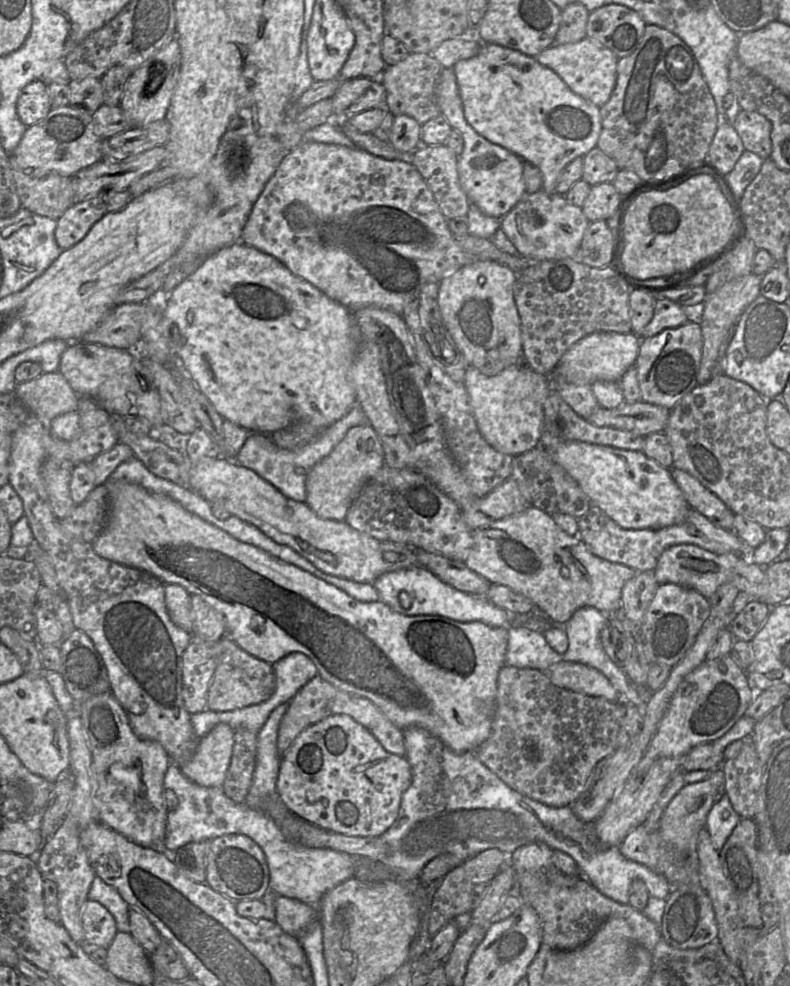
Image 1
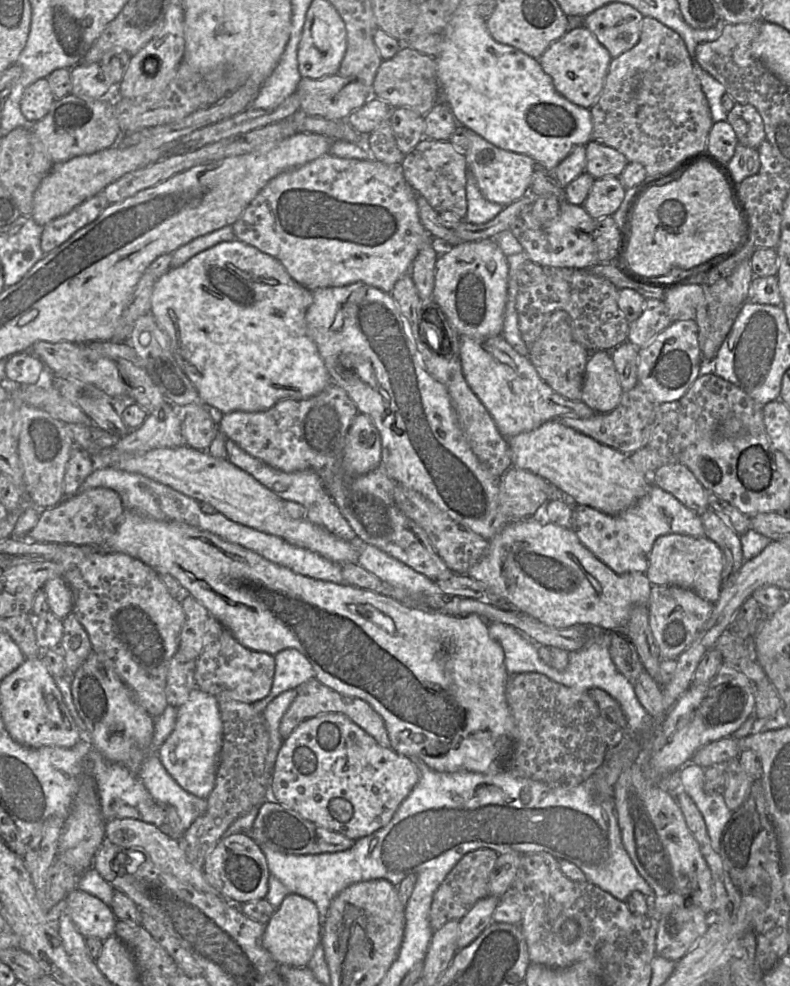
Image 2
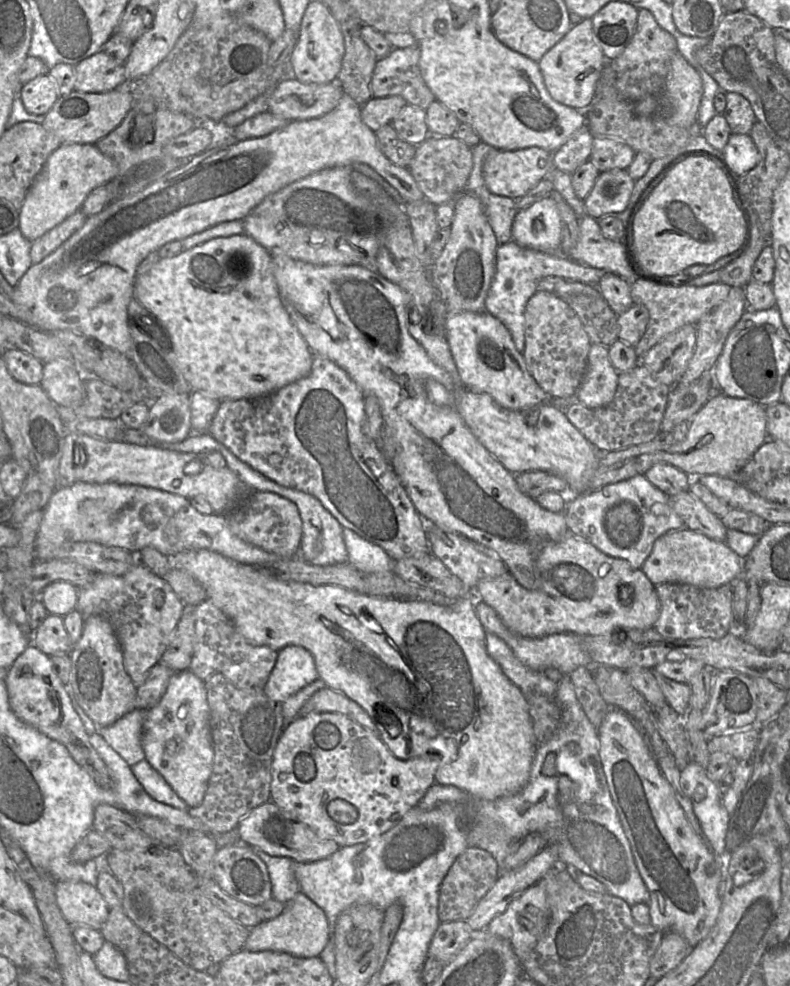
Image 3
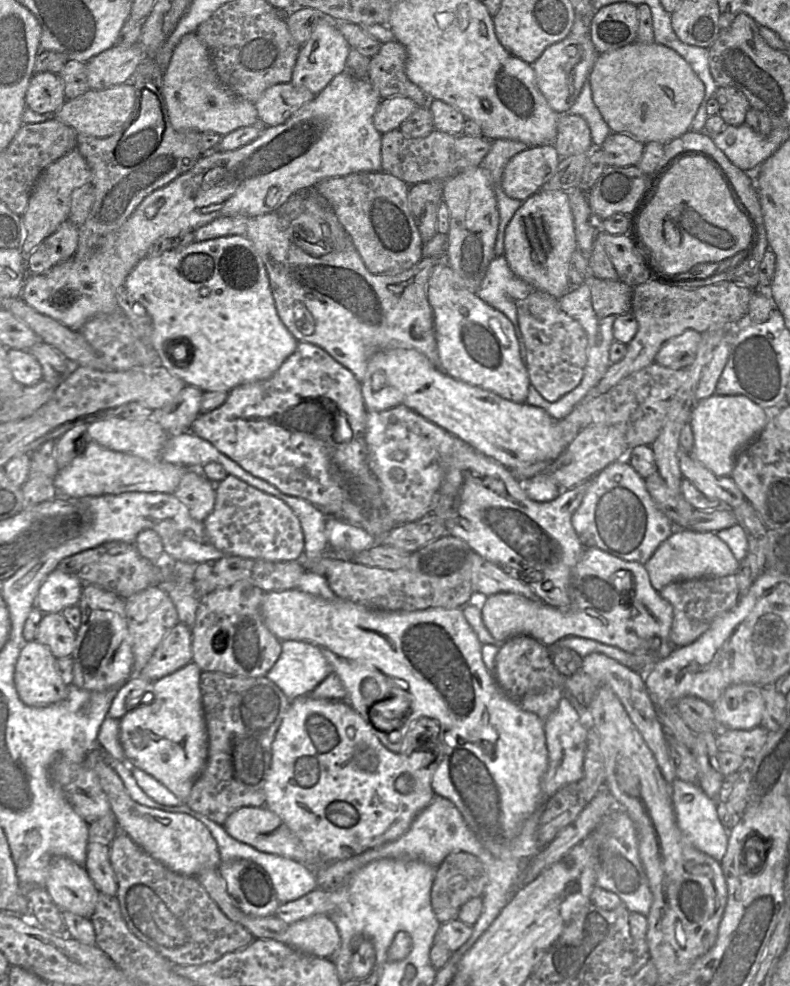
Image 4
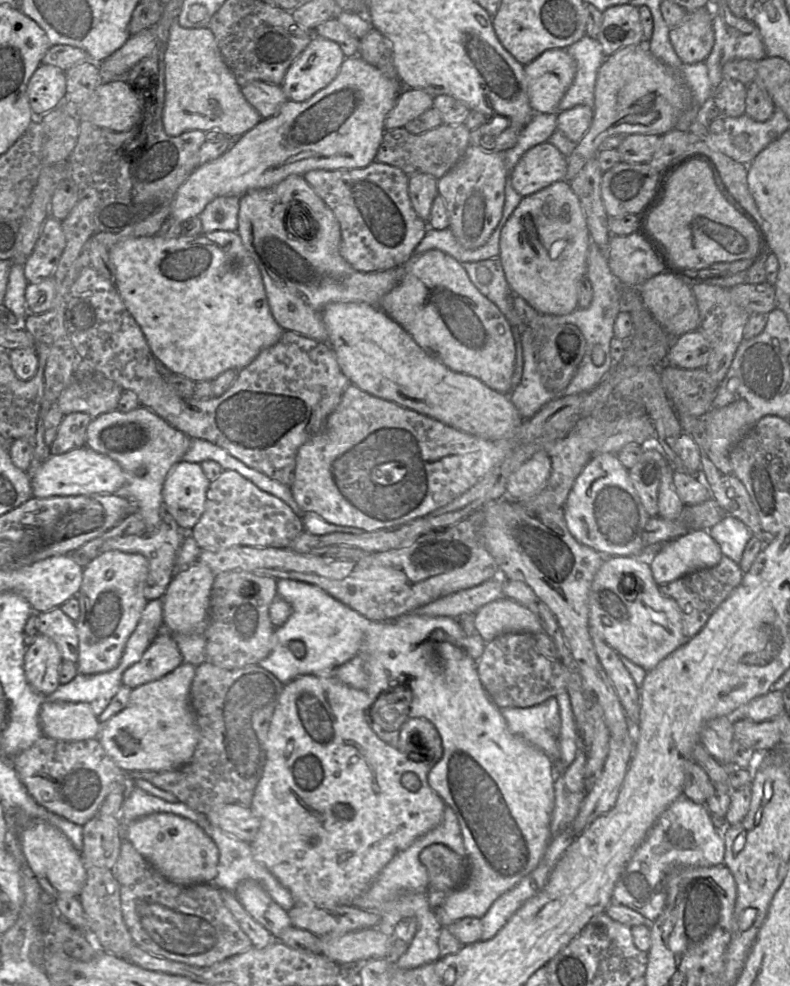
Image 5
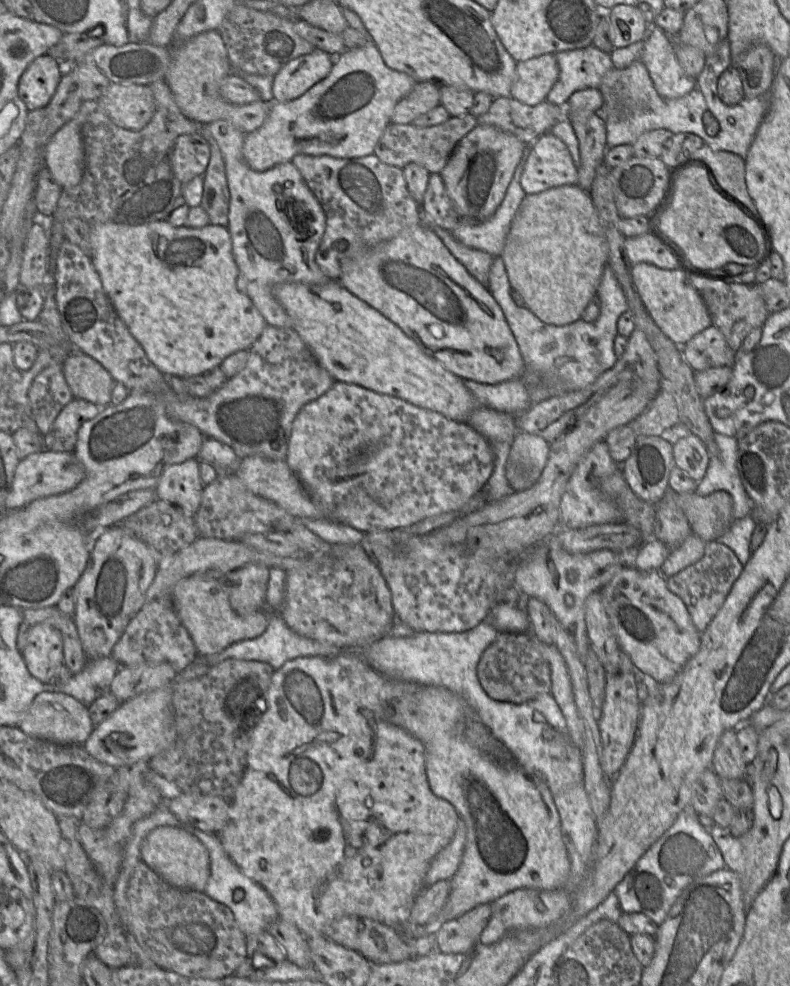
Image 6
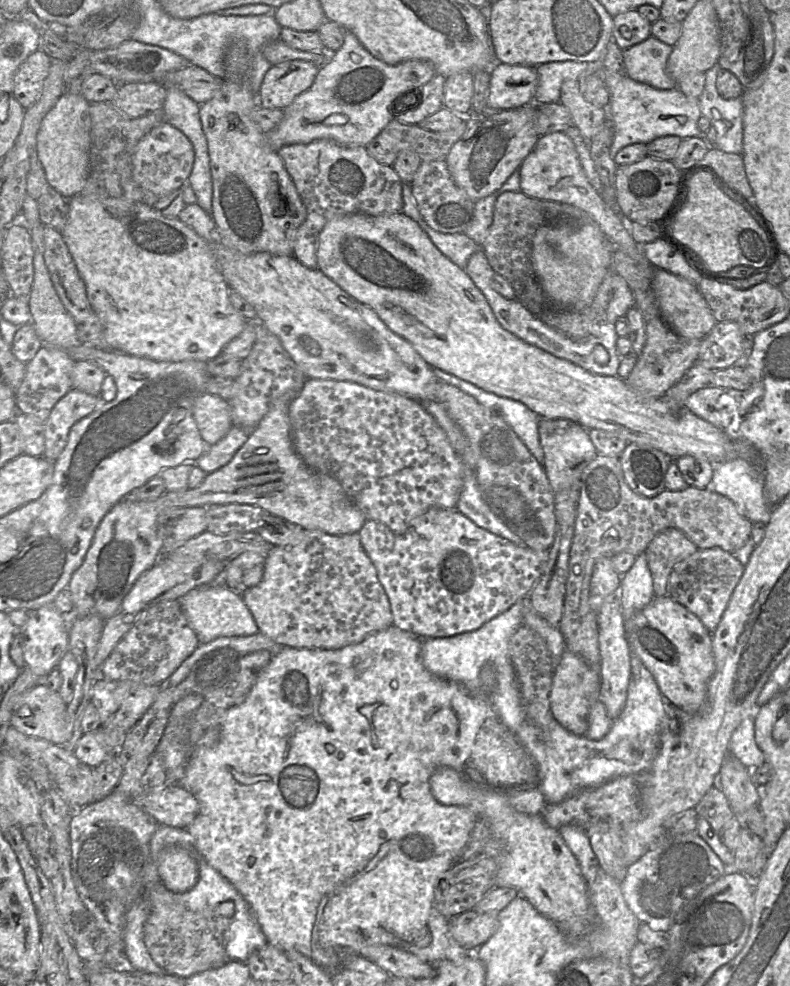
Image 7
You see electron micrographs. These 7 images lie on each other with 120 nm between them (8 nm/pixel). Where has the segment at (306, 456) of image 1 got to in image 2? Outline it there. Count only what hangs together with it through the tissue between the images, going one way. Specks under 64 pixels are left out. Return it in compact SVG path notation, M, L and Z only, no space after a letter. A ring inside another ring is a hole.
M227 439L225 445L228 454L227 460L230 463L250 474L260 484L278 495L282 500L293 501L300 504L305 509L305 519L325 528L330 533L346 541L352 541L356 538L356 533L341 515L339 509L325 490L320 476L316 472L312 470L302 470L286 473L249 455L231 440Z

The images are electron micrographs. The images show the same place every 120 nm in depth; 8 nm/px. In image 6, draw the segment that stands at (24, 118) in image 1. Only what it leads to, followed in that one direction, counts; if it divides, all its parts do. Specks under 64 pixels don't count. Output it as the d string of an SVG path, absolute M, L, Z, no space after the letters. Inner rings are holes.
M52 55L34 59L21 75L18 95L29 111L45 108L51 101L59 81L71 66L64 68Z

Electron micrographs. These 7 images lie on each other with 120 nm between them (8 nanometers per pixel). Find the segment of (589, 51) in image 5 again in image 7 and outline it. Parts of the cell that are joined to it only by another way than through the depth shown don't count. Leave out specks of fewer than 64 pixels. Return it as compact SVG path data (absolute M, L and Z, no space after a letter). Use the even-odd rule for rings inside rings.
M581 61L548 62L536 66L538 83L535 90L534 103L559 102L562 83L569 79L581 79L595 66Z

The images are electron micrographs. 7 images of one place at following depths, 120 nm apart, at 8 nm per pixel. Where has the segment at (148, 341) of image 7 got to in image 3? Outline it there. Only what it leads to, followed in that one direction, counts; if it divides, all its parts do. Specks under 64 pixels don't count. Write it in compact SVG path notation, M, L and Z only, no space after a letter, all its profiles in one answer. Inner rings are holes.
M247 234L213 238L189 250L183 250L174 257L160 259L147 273L136 275L134 296L161 321L167 330L171 339L173 361L193 391L202 392L219 401L254 399L280 390L306 377L311 371L314 354L306 345L284 307L274 276L271 254Z

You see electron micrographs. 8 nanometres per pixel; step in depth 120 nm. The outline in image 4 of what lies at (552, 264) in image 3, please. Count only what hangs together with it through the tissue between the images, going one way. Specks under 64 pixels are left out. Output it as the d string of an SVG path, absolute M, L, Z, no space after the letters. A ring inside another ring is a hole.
M504 255L496 256L488 265L485 276L475 292L492 308L503 313L514 327L519 353L526 366L526 349L518 324L516 302L526 298L534 287L517 277L510 269Z

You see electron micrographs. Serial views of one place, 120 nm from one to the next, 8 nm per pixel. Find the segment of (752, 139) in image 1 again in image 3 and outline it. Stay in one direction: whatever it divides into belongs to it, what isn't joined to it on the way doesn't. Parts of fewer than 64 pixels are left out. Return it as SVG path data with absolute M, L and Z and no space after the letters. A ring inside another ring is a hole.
M735 92L725 93L726 108L723 116L729 124L731 133L750 134L757 121L750 102L741 94Z

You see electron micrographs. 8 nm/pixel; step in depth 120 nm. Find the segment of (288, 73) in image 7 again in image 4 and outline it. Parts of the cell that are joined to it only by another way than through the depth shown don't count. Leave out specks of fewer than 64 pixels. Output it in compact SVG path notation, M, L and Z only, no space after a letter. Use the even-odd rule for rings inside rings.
M326 17L317 22L311 36L299 50L290 81L292 84L304 87L317 95L334 77L346 70L350 46L337 28L337 22L339 21Z

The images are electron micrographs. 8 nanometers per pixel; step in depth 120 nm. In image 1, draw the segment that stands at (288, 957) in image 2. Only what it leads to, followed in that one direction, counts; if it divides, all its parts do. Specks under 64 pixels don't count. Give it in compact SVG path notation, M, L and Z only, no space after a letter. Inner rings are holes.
M277 896L275 908L275 922L285 933L294 937L298 937L298 934L318 918L312 907L293 898Z

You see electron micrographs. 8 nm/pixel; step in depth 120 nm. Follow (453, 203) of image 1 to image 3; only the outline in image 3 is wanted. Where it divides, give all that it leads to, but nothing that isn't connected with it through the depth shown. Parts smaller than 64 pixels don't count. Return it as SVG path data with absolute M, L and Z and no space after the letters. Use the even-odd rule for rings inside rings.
M430 135L417 146L416 153L407 168L426 200L439 206L452 204L464 190L472 170L472 148L454 136Z

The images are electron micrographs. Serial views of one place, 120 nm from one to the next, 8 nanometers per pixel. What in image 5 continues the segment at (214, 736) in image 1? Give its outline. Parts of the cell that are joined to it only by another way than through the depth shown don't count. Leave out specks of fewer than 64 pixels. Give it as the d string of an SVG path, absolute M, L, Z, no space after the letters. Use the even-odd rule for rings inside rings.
M183 662L164 677L132 689L127 706L102 724L97 739L124 772L174 771L191 760L199 740L190 703L195 671L195 666Z

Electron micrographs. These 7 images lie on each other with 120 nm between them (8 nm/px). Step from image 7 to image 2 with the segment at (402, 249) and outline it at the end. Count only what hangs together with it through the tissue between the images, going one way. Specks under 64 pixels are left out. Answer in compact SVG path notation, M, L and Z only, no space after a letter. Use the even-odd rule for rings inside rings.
M502 335L486 338L460 336L459 358L467 384L493 418L500 434L506 439L535 430L545 422L562 416L589 418L596 414L581 400L572 401L556 393L539 376L529 358L515 351Z

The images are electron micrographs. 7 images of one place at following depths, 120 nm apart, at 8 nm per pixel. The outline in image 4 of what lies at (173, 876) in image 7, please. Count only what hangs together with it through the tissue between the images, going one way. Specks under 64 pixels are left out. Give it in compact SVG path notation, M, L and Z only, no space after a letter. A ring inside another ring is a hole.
M102 750L91 751L86 765L95 770L120 832L128 835L145 852L182 875L197 877L204 870L218 868L221 860L217 843L204 824L188 814L165 812L133 801L120 777L103 760Z

